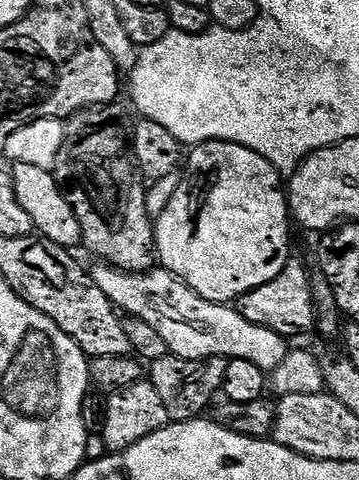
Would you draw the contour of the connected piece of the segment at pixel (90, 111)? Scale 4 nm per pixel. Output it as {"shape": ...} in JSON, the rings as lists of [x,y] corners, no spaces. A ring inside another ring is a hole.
{"shape":[[[118,105],[90,106],[65,119],[64,144],[52,173],[80,220],[82,246],[115,270],[145,274],[156,266],[155,223],[148,216],[147,187],[134,160],[131,111]]]}

